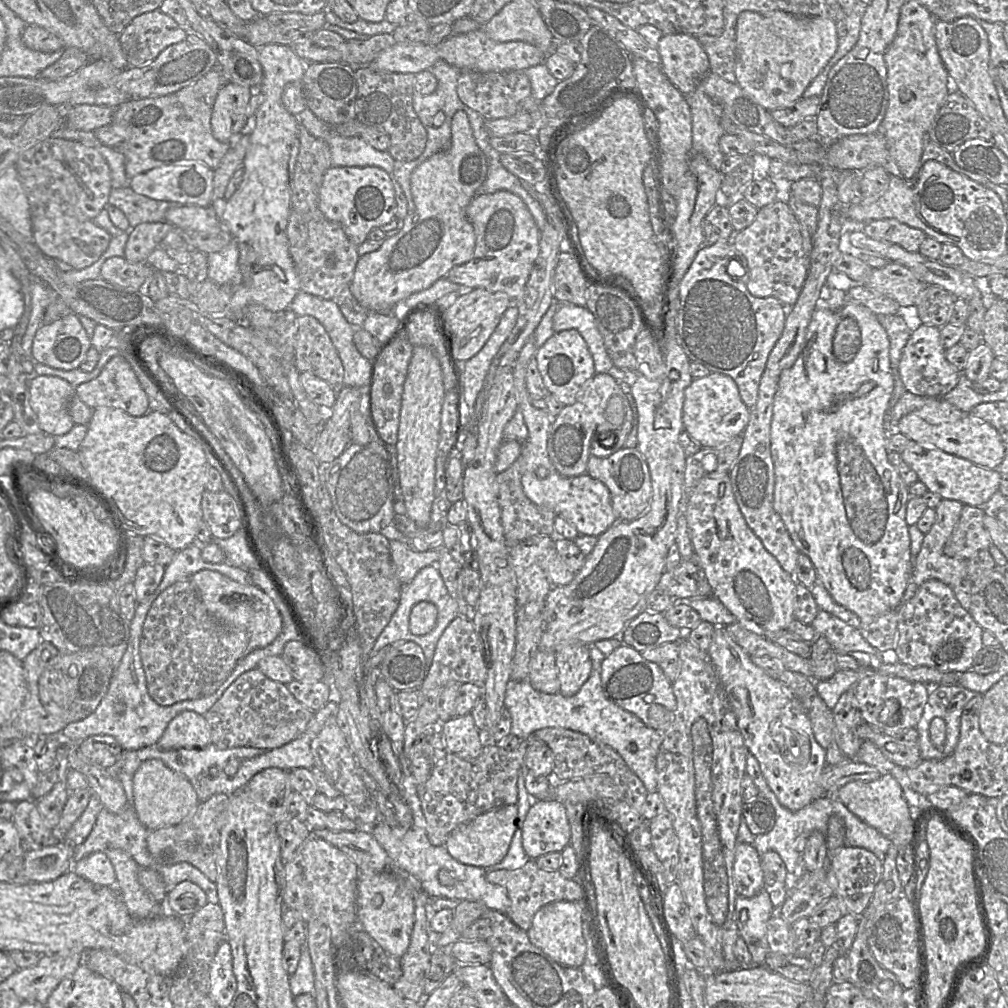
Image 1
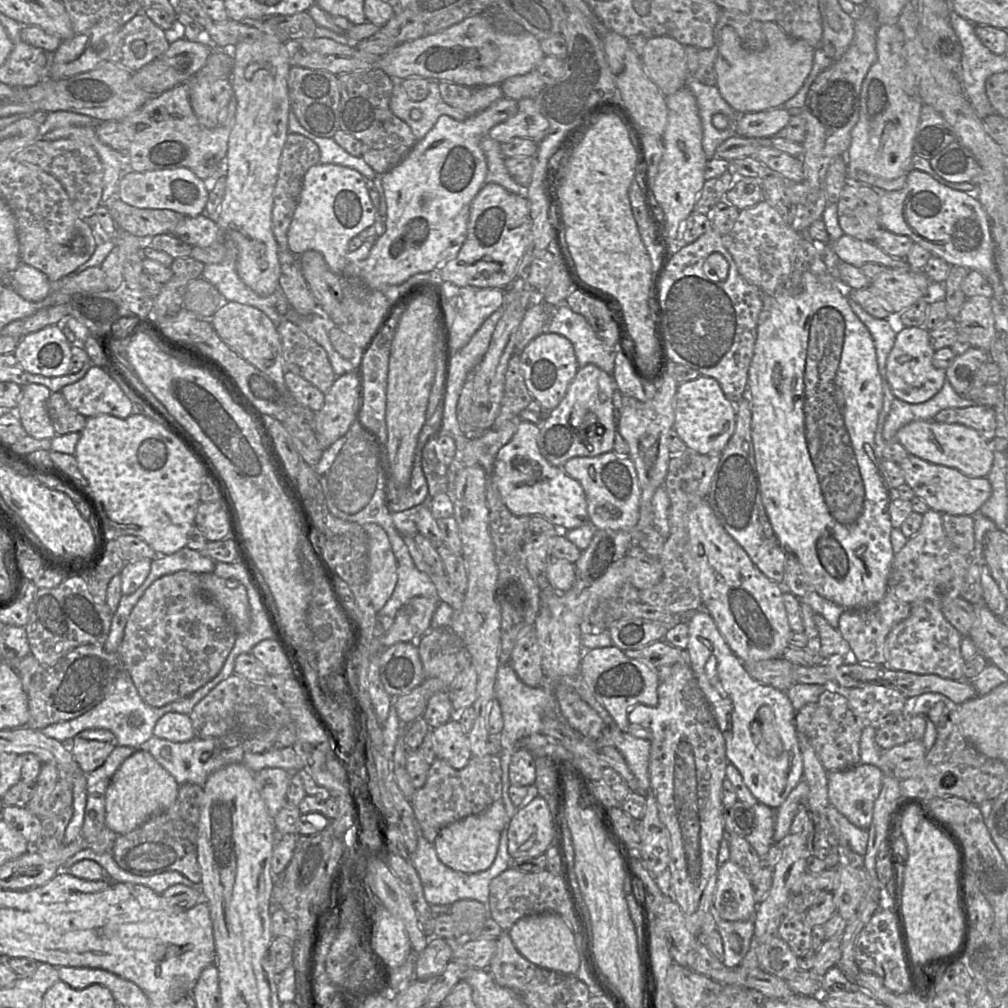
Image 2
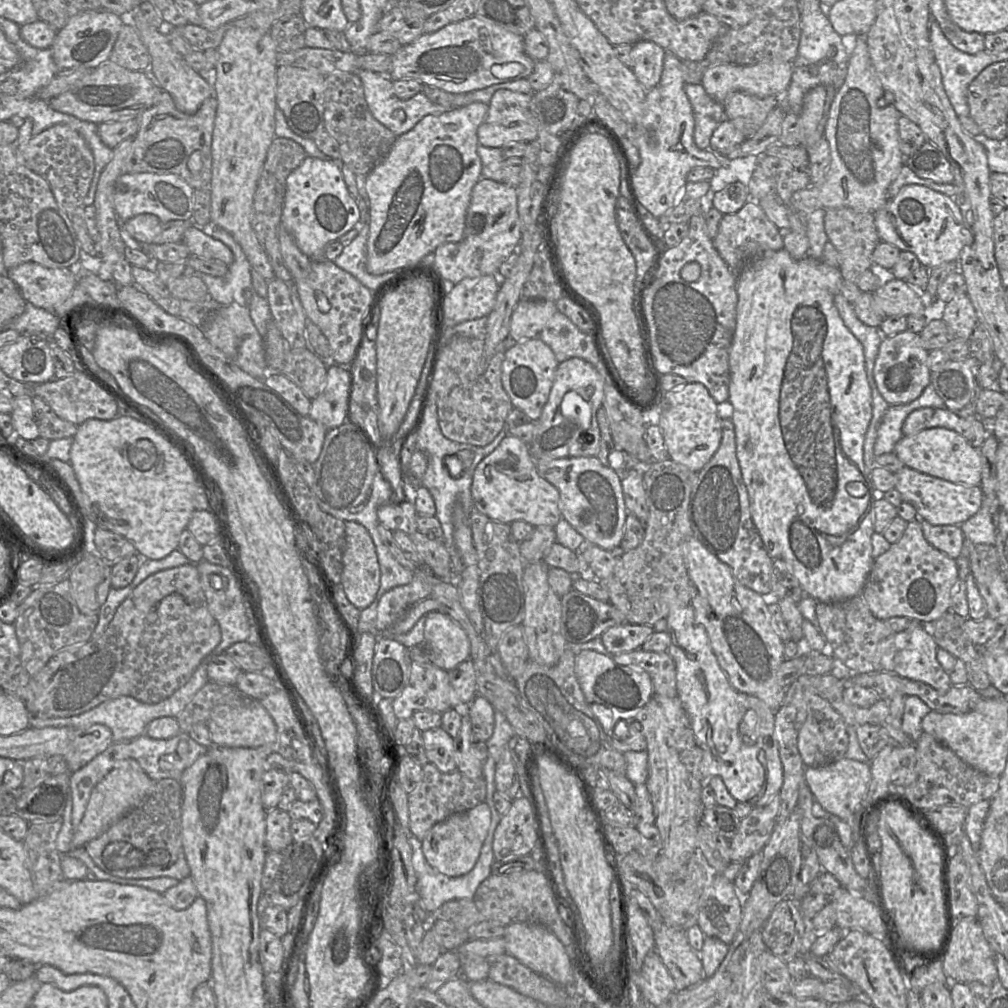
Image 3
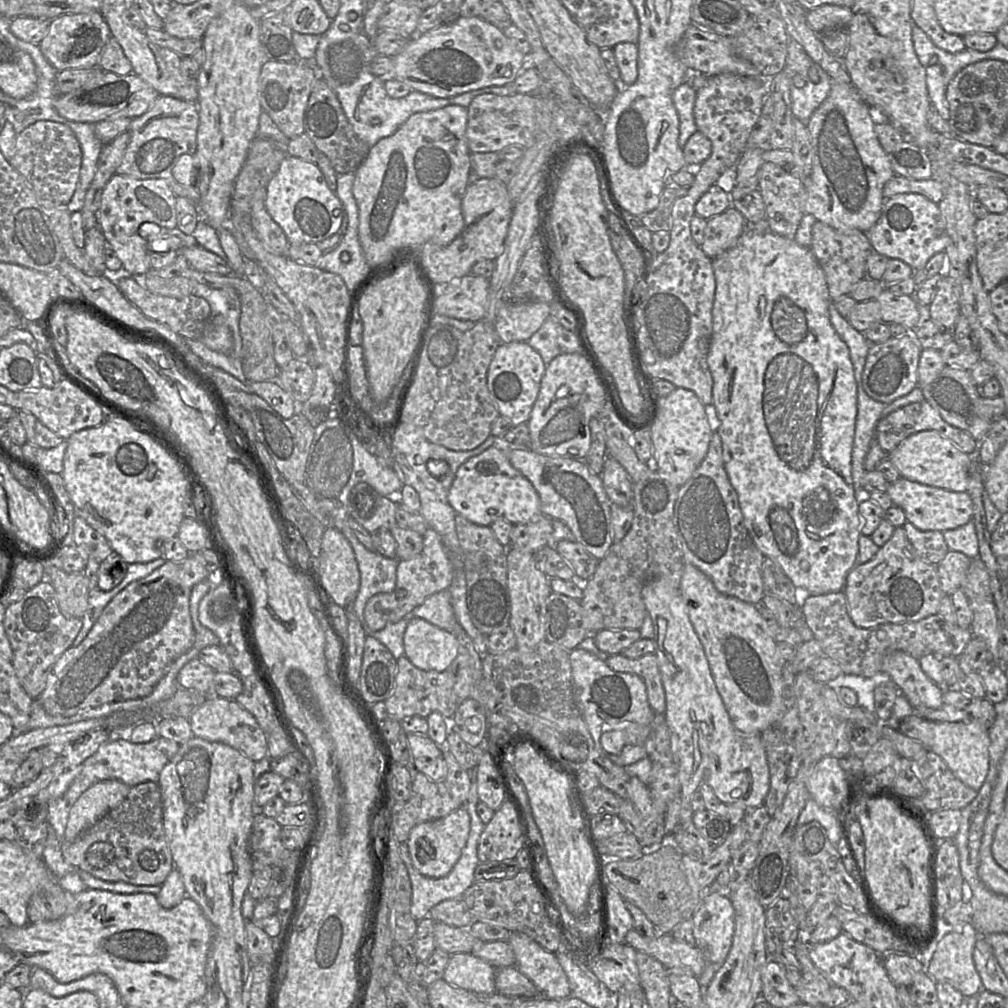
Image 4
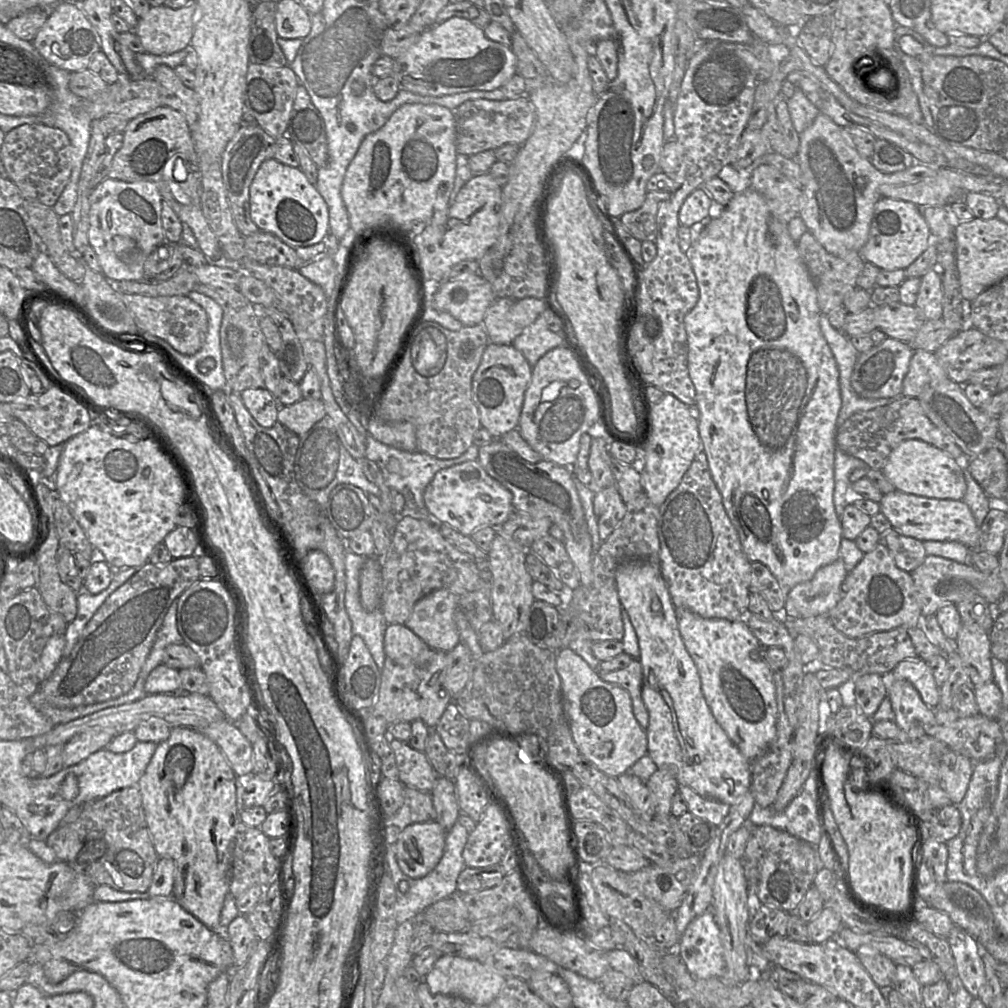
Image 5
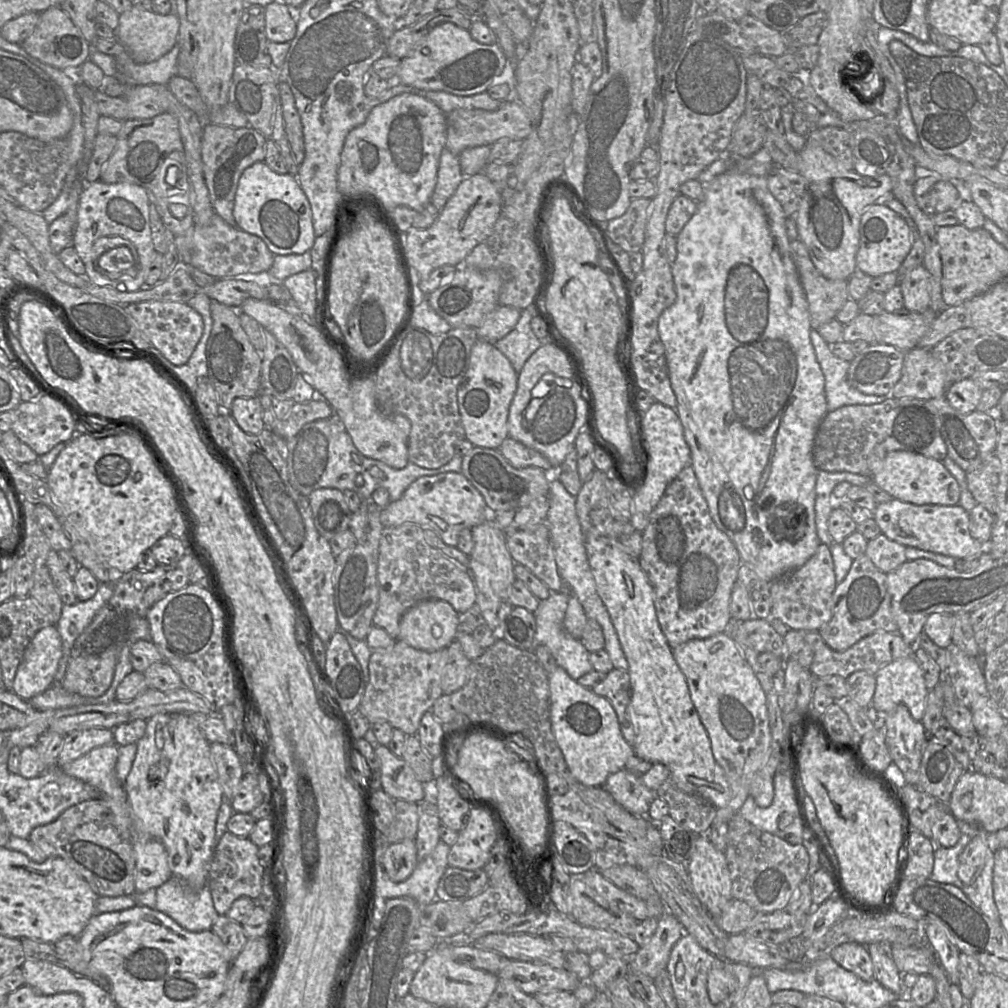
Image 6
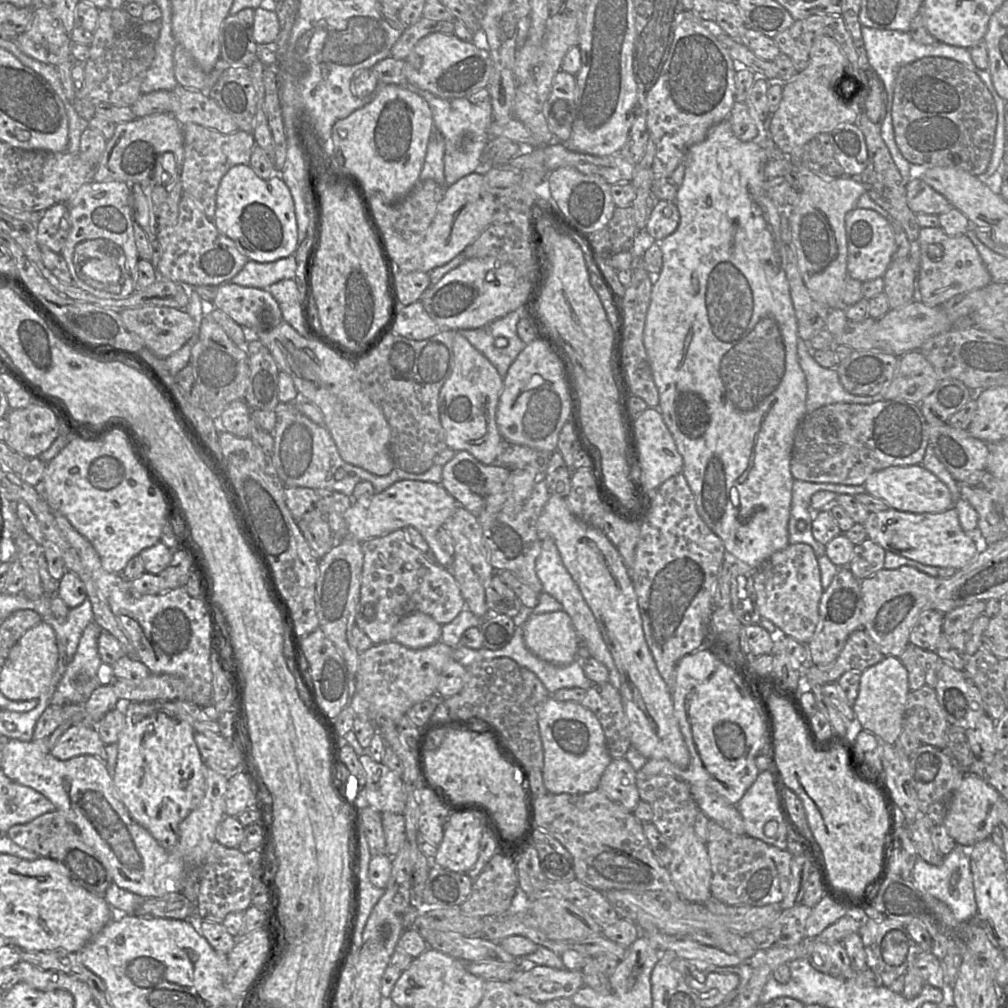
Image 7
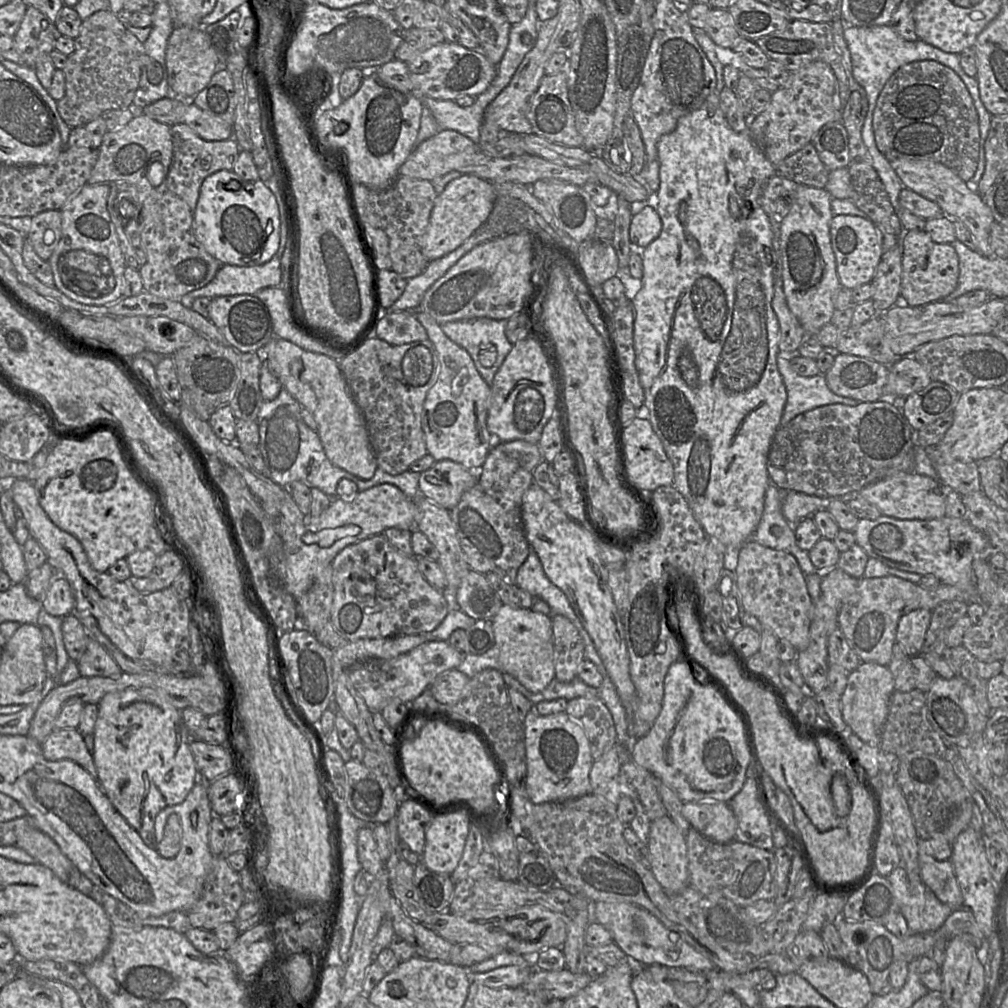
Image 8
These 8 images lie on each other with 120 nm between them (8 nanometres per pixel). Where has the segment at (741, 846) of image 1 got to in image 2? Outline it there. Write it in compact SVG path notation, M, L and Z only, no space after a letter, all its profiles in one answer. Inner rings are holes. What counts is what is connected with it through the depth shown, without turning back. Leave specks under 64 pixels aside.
M729 859L722 863L711 908L714 918L745 921L753 918L756 907L751 877Z

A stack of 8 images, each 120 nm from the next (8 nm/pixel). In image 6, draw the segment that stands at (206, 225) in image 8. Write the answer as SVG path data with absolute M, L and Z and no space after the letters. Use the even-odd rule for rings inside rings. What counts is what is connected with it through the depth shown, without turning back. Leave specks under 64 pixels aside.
M264 161L254 163L241 175L233 216L237 228L261 238L274 255L303 254L316 239L311 207L297 178L272 171Z

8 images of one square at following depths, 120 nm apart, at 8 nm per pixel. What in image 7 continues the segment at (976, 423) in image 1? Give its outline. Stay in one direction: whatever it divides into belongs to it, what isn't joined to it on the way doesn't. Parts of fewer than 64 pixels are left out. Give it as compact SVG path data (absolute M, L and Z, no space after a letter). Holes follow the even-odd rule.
M921 464L890 466L873 473L865 481L865 492L883 500L888 507L909 513L937 513L953 506L949 488Z

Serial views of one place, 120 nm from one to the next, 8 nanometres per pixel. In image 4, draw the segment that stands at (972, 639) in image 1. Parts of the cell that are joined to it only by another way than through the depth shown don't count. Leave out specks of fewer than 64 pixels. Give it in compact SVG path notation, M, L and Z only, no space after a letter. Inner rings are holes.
M903 651L888 654L882 671L914 708L938 709L943 703L945 687L932 682L920 667L918 658Z

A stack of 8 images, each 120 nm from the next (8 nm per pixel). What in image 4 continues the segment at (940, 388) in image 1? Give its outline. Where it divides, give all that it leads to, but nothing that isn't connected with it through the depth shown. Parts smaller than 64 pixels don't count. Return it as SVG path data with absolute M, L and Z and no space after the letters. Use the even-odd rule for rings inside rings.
M913 334L890 337L882 343L871 344L862 373L862 386L872 399L890 403L917 387L918 365L922 348Z

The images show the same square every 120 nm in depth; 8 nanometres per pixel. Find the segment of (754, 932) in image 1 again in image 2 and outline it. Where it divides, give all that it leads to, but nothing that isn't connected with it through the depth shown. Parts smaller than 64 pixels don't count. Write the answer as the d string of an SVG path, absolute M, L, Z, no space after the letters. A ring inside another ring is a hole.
M753 918L745 921L717 919L717 930L724 944L721 961L725 966L734 967L740 965L750 948L754 927Z

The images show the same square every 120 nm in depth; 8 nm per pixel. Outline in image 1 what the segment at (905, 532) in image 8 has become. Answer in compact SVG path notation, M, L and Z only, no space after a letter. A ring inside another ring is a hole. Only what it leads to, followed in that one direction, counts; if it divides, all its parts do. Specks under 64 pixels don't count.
M911 441L901 457L916 472L918 481L925 484L928 492L938 494L945 500L956 500L964 505L980 507L999 489L1001 477L997 469L980 467L969 460L928 445Z

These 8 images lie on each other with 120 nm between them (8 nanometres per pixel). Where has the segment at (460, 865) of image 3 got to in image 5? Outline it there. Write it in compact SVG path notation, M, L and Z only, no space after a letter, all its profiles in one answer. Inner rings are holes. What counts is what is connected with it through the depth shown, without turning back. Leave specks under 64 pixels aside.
M438 821L407 826L394 844L401 871L413 879L429 874L443 856L447 832Z

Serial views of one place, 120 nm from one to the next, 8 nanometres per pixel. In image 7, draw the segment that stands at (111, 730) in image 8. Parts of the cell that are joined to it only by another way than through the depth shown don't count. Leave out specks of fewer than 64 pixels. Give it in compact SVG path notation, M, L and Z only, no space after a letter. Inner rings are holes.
M174 701L129 702L126 710L125 727L121 731L116 744L118 748L117 762L112 778L117 797L125 805L131 817L142 827L147 829L160 846L166 850L172 850L177 842L177 830L180 822L200 804L206 791L205 773L208 767L204 764L195 742L195 731L191 724L191 717L182 711Z

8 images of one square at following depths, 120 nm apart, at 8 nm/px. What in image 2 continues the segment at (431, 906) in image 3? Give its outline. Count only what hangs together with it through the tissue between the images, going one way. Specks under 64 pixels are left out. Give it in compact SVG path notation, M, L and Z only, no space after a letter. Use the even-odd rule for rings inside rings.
M416 819L414 820L414 827L417 835L417 848L411 855L411 862L421 880L426 901L430 905L452 905L456 901L468 899L487 904L491 880L512 866L513 858L508 852L508 826L505 826L501 833L498 851L493 864L487 870L479 873L459 872L445 866L439 860L433 843L430 843L424 837L422 828Z

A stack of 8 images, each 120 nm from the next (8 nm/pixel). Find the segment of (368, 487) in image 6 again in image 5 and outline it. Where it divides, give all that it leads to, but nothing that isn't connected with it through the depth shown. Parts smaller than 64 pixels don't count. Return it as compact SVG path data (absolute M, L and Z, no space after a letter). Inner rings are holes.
M369 433L366 435L365 458L358 460L365 466L365 474L367 478L374 482L381 491L396 490L405 498L405 507L398 516L419 518L426 522L437 522L436 519L427 510L424 503L424 490L433 479L434 475L440 470L461 464L467 461L477 460L479 447L472 445L466 452L458 458L438 459L418 450L407 452L383 444L375 440ZM375 462L385 463L385 476L375 464Z

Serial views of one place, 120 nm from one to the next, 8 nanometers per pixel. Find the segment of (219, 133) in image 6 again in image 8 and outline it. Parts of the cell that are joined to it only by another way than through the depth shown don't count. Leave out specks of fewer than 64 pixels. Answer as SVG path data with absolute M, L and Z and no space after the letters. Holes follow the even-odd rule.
M182 123L171 127L171 136L173 158L166 178L167 189L194 210L205 178L220 170L231 170L241 149L234 138L223 141L206 141L188 125Z

